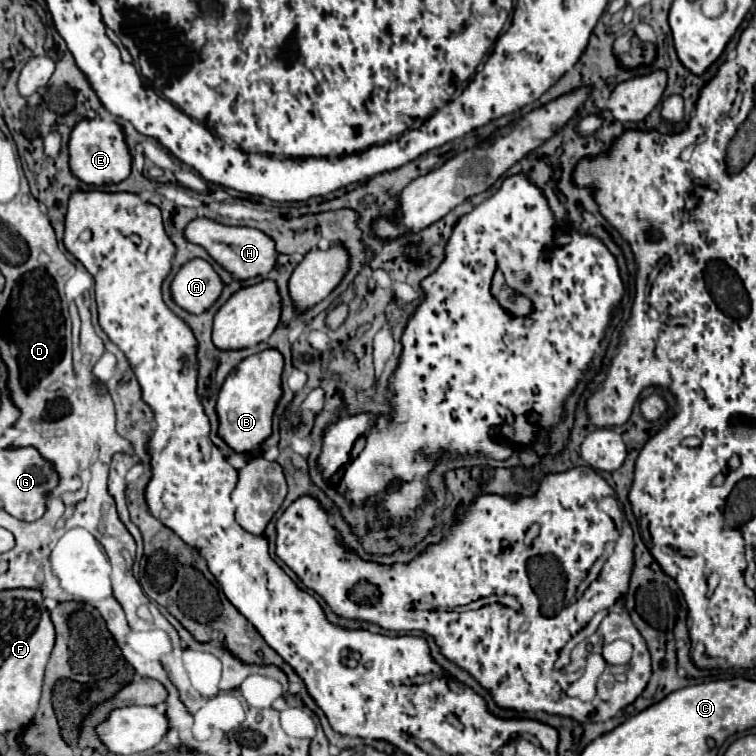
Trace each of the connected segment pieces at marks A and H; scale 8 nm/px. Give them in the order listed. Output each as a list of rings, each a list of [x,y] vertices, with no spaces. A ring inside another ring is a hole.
[[[195,258],[189,264],[185,264],[171,284],[173,300],[193,314],[209,310],[217,302],[221,292],[223,292],[221,276],[203,258]]]
[[[197,218],[185,230],[185,238],[193,244],[201,244],[225,270],[229,270],[235,278],[247,280],[259,274],[269,274],[277,264],[275,240],[261,230],[245,228],[245,226],[225,226],[211,218]]]

